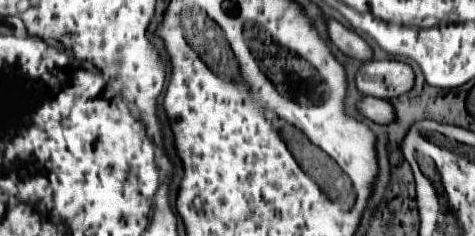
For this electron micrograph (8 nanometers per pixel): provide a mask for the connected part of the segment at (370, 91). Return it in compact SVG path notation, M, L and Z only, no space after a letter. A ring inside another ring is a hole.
M367 60L355 74L355 86L365 96L395 98L411 90L413 70L397 60Z

